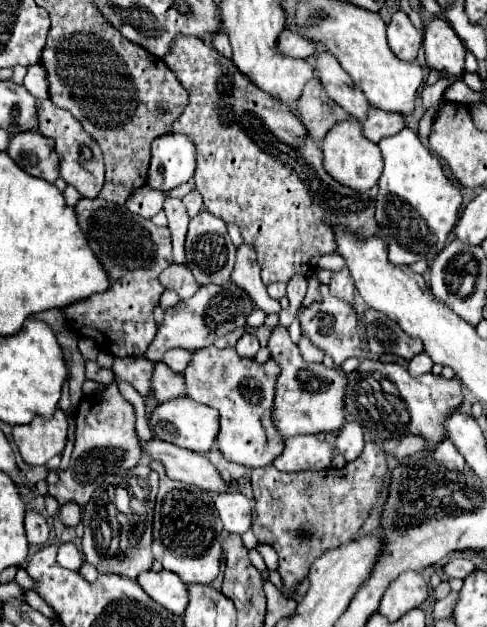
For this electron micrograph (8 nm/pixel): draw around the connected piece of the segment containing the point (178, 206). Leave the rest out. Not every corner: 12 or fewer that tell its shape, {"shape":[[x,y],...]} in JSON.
{"shape":[[167,198],[163,210],[169,218],[173,260],[185,264],[183,244],[189,224],[179,198]]}

